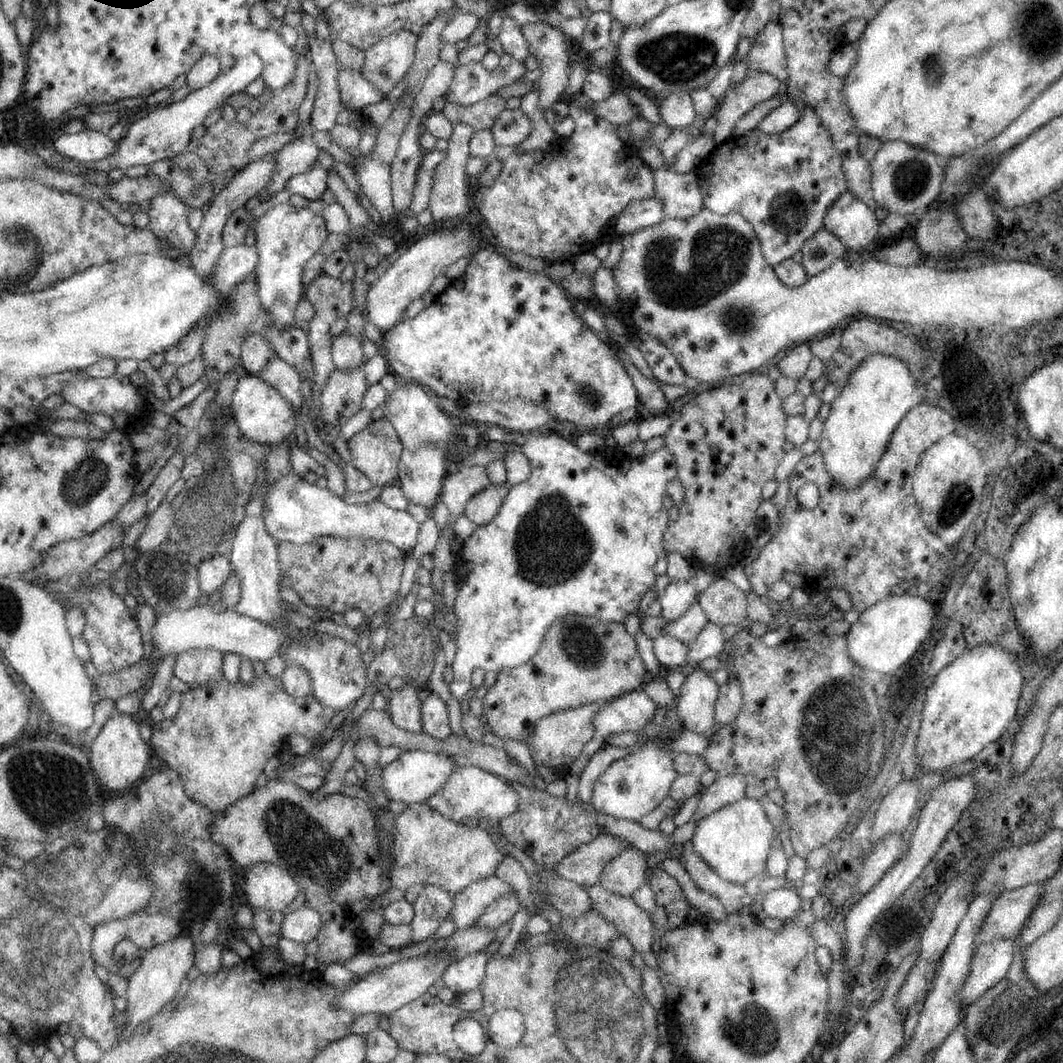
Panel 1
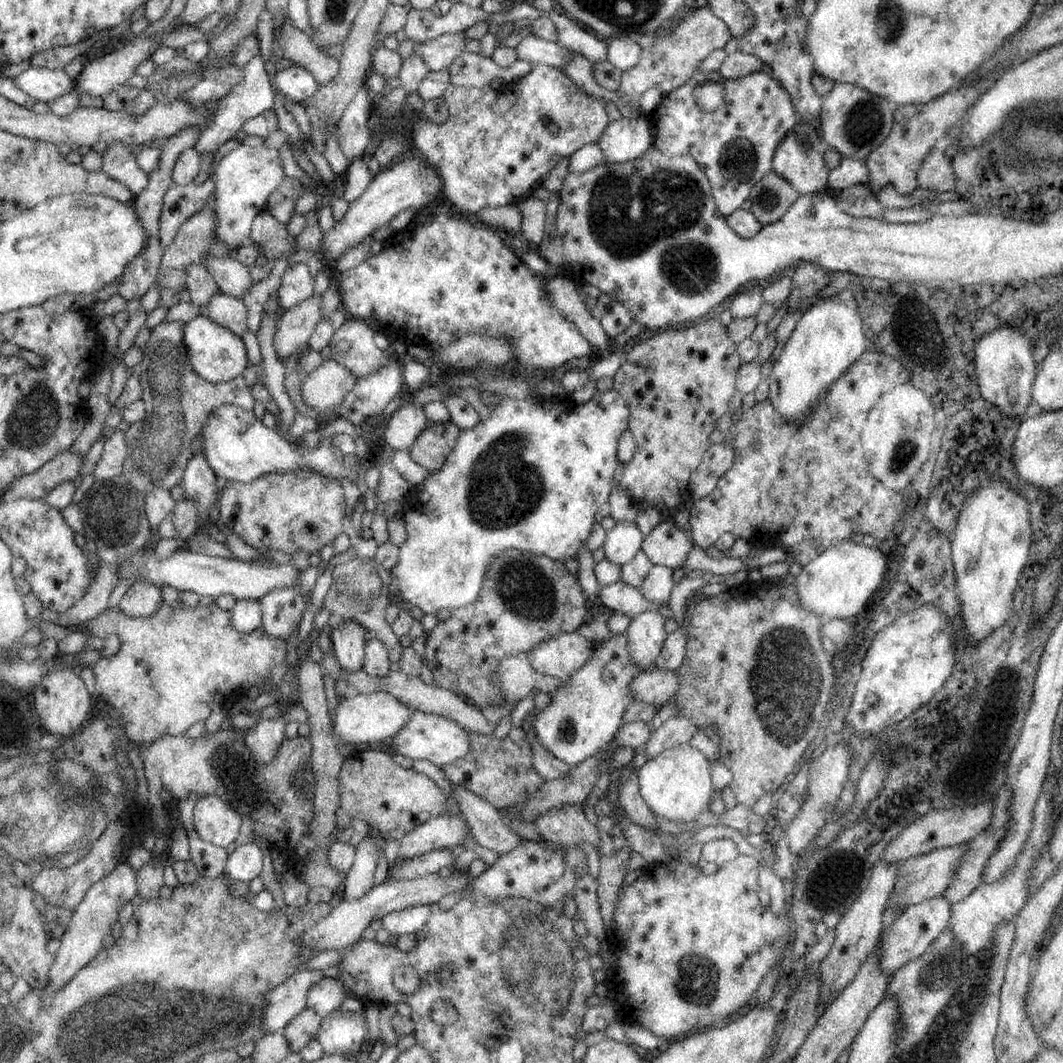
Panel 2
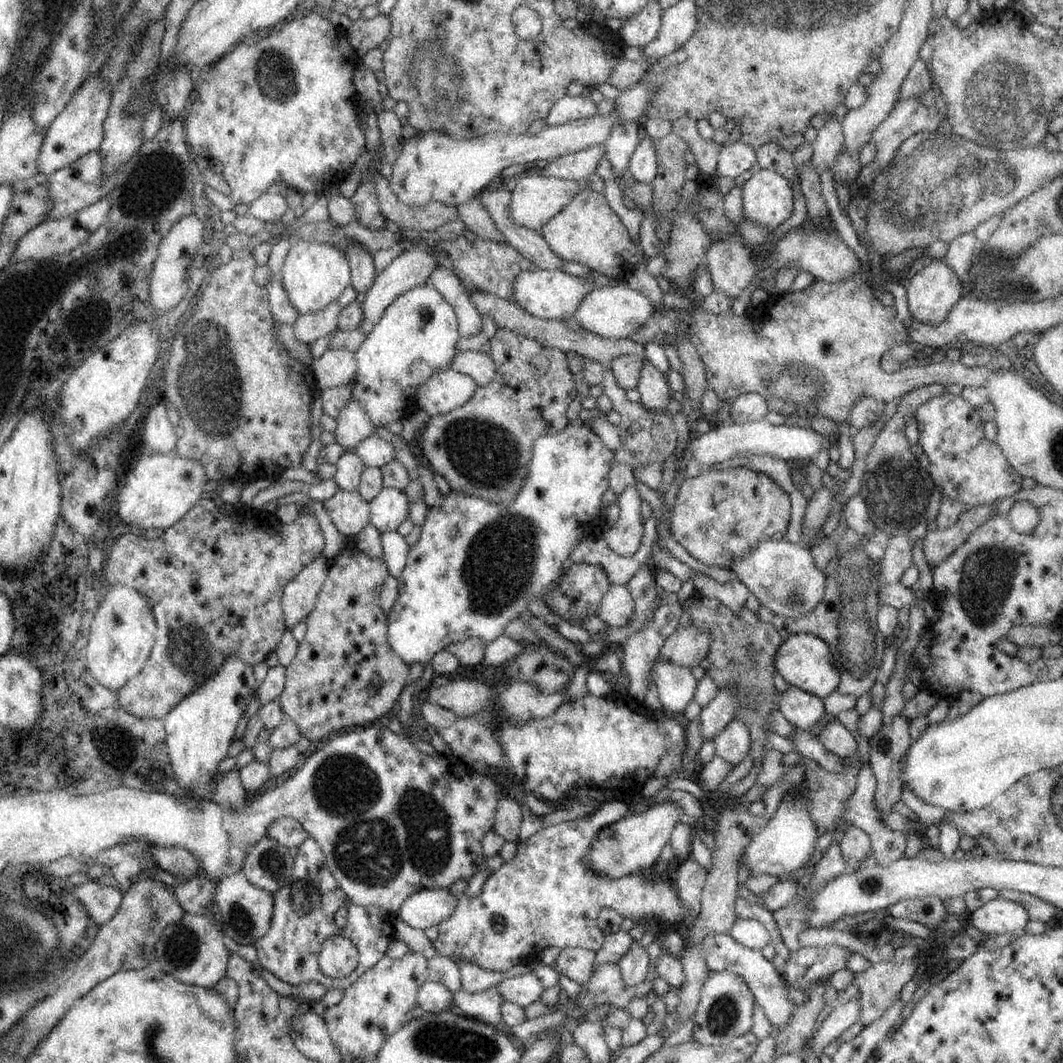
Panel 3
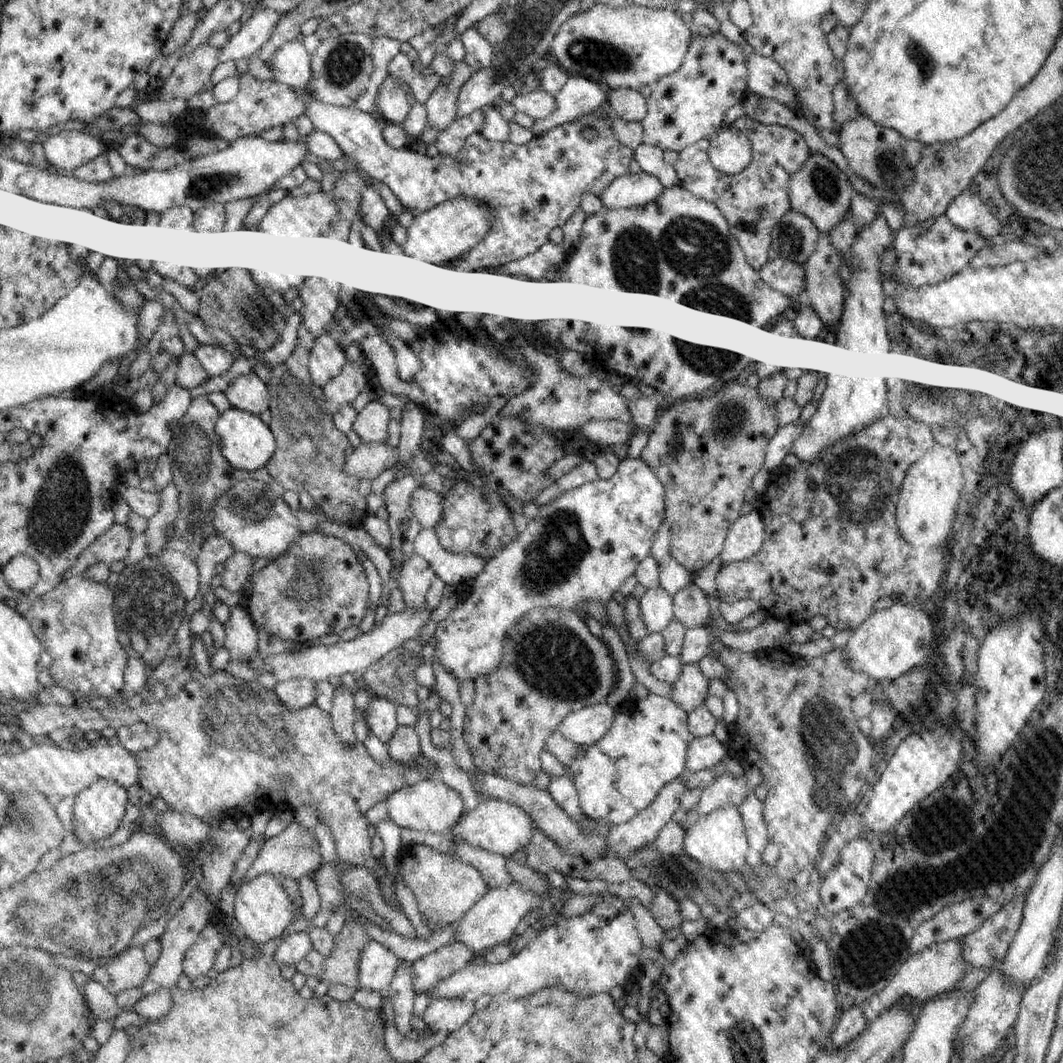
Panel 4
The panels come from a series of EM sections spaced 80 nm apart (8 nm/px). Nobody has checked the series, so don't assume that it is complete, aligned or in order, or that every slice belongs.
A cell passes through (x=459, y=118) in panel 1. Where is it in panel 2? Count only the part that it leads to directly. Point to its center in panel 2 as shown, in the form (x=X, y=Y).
(x=440, y=54)

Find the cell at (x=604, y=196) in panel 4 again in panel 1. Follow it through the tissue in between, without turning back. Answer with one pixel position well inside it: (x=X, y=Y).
(x=680, y=195)

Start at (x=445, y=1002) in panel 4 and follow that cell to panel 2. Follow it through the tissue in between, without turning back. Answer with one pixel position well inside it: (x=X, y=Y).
(x=412, y=920)

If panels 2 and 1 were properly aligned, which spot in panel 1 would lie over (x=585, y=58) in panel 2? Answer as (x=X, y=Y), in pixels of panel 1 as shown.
(x=633, y=112)

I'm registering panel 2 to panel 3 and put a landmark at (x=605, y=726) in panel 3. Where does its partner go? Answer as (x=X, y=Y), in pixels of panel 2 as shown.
(x=425, y=306)

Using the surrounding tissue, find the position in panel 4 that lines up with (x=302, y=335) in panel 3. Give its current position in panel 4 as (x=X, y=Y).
(x=731, y=788)

